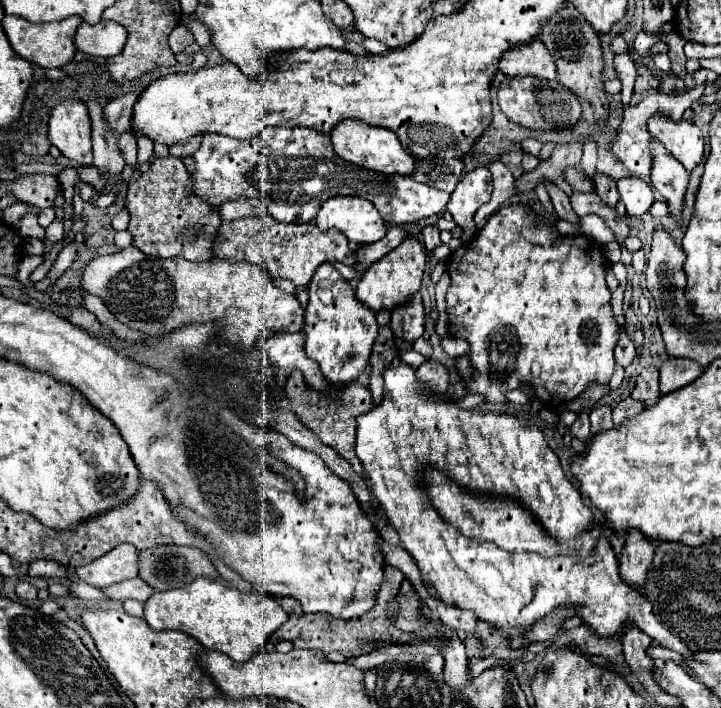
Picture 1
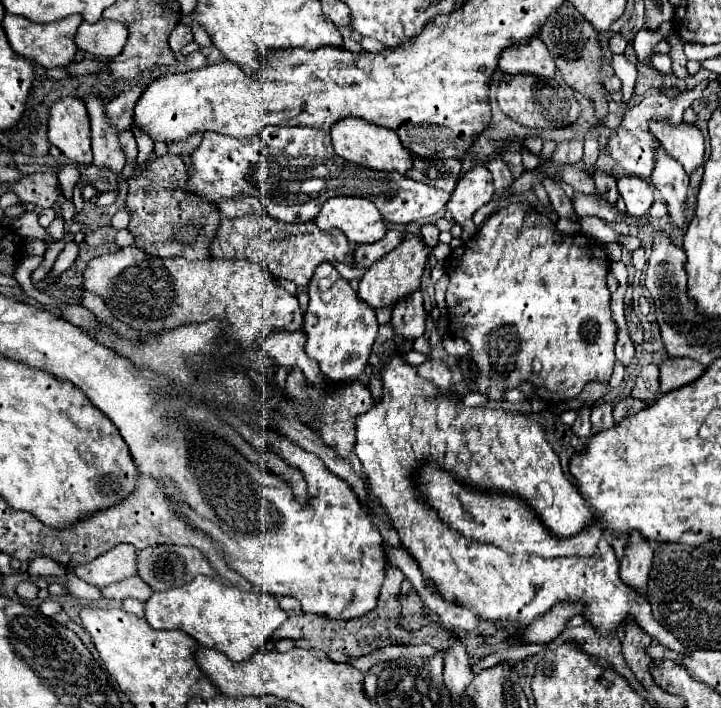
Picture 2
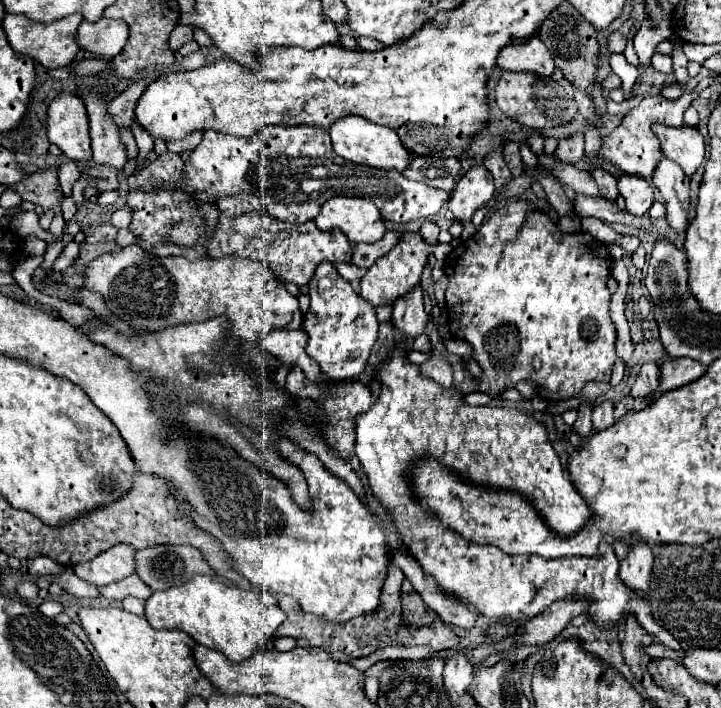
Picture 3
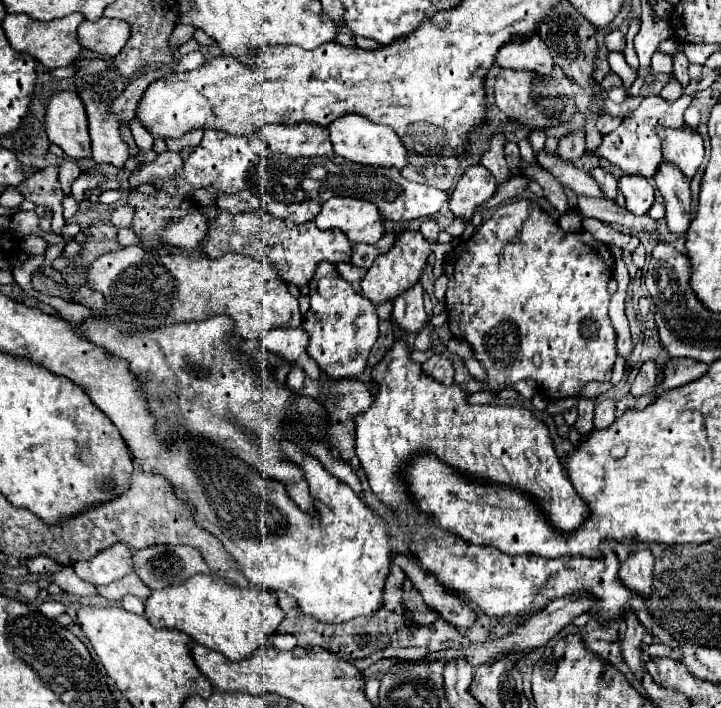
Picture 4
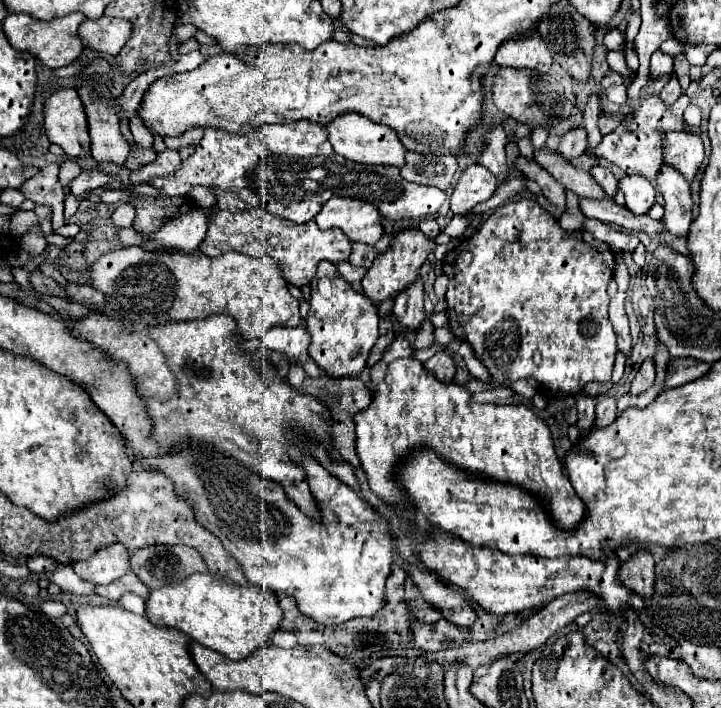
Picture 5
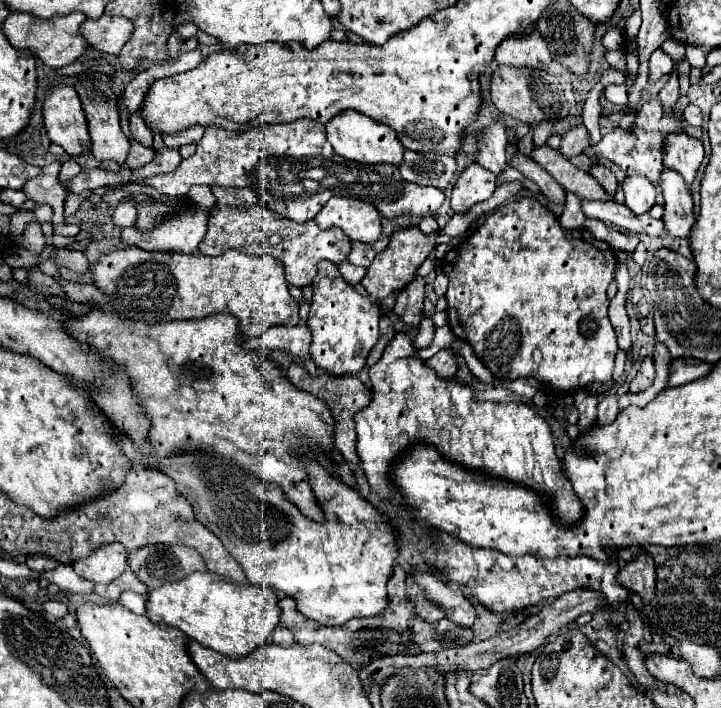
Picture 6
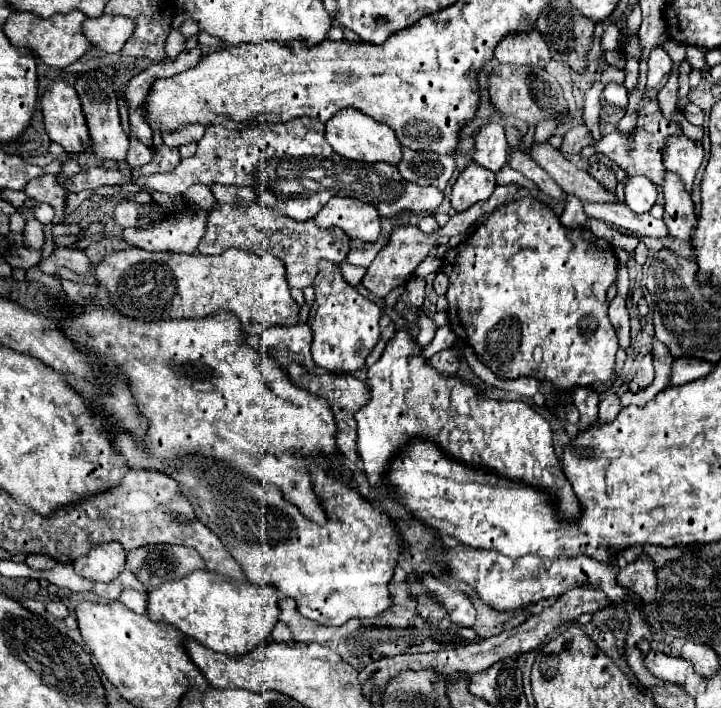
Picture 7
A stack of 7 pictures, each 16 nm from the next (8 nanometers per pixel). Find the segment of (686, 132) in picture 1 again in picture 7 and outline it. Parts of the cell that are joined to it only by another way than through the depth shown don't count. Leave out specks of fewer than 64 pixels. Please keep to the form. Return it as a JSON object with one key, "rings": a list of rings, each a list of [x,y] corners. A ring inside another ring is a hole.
{"rings":[[[686,136],[668,138],[668,144],[664,148],[664,166],[668,172],[680,176],[684,188],[692,192],[692,182],[702,164],[702,156],[702,144],[692,142]]]}

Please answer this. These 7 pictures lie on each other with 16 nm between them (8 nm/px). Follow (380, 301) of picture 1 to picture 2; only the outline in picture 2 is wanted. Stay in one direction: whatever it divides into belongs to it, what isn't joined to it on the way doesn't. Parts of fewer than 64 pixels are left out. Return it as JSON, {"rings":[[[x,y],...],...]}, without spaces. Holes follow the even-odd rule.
{"rings":[[[404,234],[402,242],[388,252],[386,256],[382,256],[380,260],[376,260],[376,264],[372,264],[368,268],[368,272],[364,274],[364,278],[360,280],[360,298],[366,300],[372,308],[380,308],[380,306],[394,306],[394,302],[398,302],[400,298],[404,298],[406,294],[414,292],[420,286],[420,276],[422,270],[426,266],[426,260],[433,250],[441,250],[441,260],[446,259],[452,252],[448,244],[440,243],[438,248],[429,248],[426,242],[420,238],[420,234]]]}

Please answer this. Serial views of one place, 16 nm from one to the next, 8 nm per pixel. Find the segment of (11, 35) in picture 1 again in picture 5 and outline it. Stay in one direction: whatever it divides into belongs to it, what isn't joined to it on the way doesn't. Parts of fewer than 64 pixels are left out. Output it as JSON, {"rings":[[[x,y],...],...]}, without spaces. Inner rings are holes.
{"rings":[[[72,12],[62,18],[52,18],[52,20],[38,20],[30,14],[8,14],[4,20],[4,34],[8,36],[10,44],[18,50],[28,50],[32,56],[40,58],[42,64],[50,68],[62,68],[72,64],[82,52],[84,52],[84,42],[80,40],[78,26],[86,20],[84,14]]]}

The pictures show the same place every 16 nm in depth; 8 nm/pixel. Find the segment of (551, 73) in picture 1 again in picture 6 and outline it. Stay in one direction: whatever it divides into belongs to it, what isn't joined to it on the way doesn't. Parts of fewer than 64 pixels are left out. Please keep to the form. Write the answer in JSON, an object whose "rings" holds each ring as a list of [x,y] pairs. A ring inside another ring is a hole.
{"rings":[[[534,28],[530,34],[508,36],[506,40],[502,40],[496,48],[496,60],[498,60],[498,64],[530,66],[530,68],[546,70],[552,56],[550,56],[550,50],[548,50],[544,38]]]}

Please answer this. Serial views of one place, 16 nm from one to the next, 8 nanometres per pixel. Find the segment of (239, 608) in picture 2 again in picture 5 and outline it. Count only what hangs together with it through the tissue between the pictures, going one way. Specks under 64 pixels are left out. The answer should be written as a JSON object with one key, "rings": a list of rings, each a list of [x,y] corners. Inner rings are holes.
{"rings":[[[196,572],[182,582],[152,590],[146,600],[146,616],[156,626],[178,628],[202,646],[240,660],[266,644],[282,620],[282,610],[278,596],[270,588],[256,588],[256,584],[240,586],[218,574]]]}

